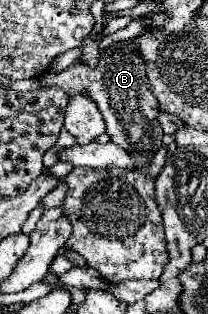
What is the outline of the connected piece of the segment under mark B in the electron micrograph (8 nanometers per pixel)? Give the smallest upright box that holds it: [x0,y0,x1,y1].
[40,41,162,167]

